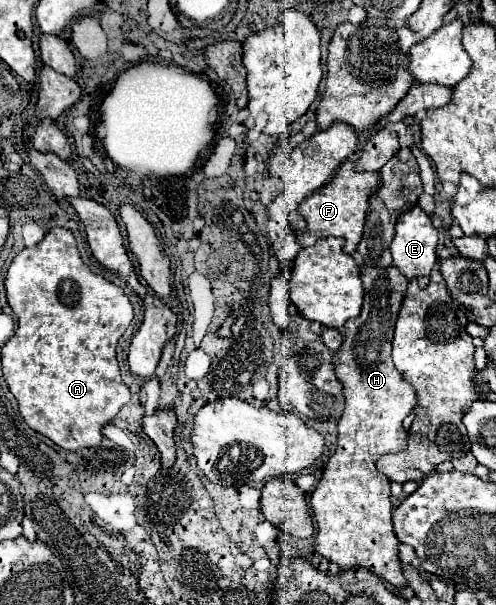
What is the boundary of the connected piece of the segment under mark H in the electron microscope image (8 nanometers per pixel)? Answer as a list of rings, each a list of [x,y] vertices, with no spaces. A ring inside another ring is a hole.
[[[392,265],[388,269],[368,269],[362,267],[362,285],[364,285],[364,305],[360,311],[360,317],[354,321],[348,321],[344,325],[344,343],[342,349],[336,351],[336,375],[340,375],[340,381],[344,383],[344,397],[346,407],[338,421],[338,447],[336,453],[328,459],[328,465],[322,473],[320,483],[316,485],[312,493],[312,513],[318,521],[318,533],[314,537],[314,551],[328,559],[330,563],[336,563],[340,573],[352,569],[352,567],[364,567],[372,571],[374,575],[382,577],[384,581],[392,583],[396,589],[406,587],[406,577],[402,573],[402,565],[398,559],[398,545],[400,539],[394,533],[392,527],[392,503],[390,503],[390,481],[376,471],[376,461],[386,453],[400,453],[408,447],[408,431],[404,429],[402,421],[412,413],[416,405],[416,391],[400,377],[400,371],[394,367],[390,357],[390,343],[394,333],[394,323],[402,305],[402,299],[406,295],[408,279],[398,273],[398,269]]]

